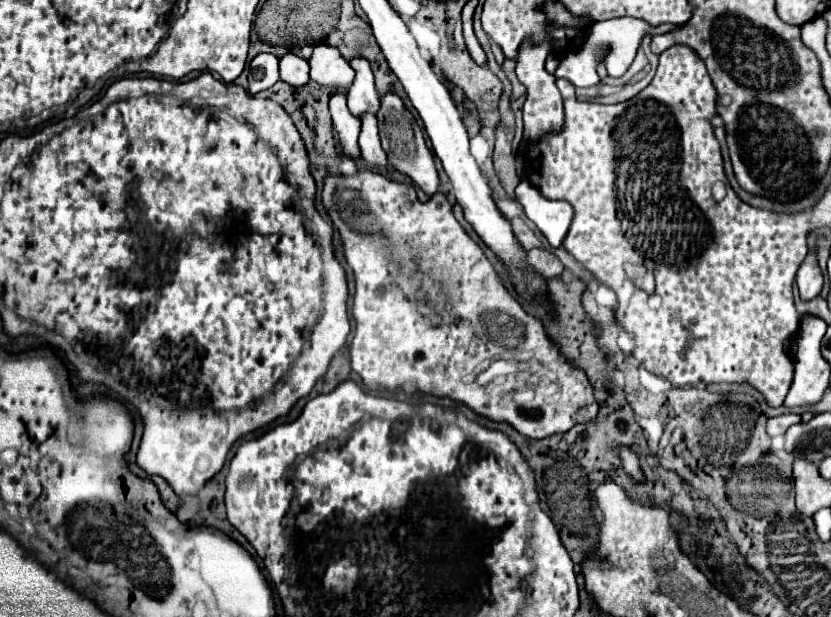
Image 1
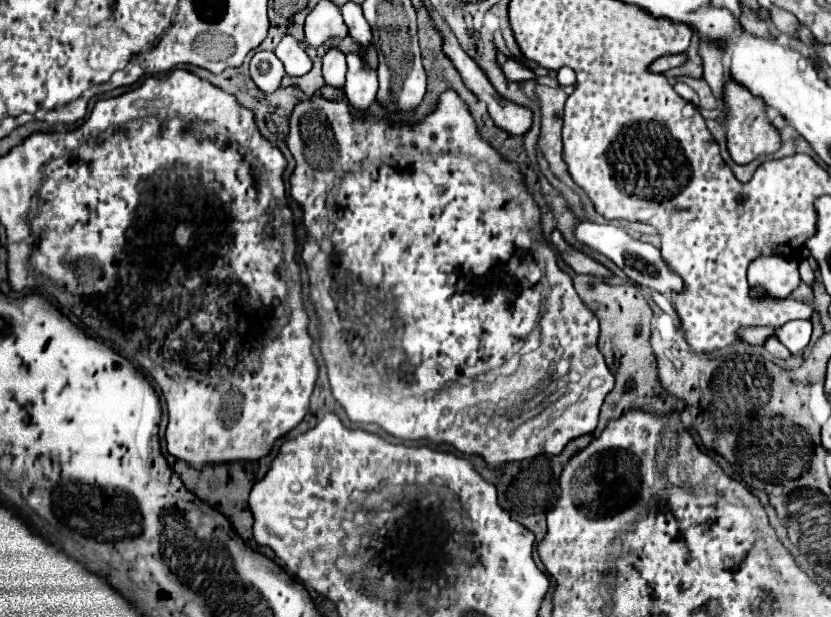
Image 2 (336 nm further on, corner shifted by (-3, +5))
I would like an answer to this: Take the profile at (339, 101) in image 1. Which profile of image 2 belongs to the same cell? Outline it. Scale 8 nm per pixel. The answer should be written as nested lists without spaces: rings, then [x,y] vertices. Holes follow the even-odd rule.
[[[330,48],[322,58],[322,72],[326,84],[342,88],[346,74],[346,56],[338,48]]]

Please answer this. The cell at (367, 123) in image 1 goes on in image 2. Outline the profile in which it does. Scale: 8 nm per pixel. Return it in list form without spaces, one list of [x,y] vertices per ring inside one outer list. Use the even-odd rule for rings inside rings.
[[[348,52],[348,72],[344,92],[348,102],[358,108],[366,110],[376,100],[378,90],[378,76],[364,60],[360,52]]]

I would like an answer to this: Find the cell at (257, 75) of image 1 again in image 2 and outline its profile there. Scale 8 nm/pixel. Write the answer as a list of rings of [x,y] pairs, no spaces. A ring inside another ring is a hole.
[[[256,52],[250,62],[250,76],[262,92],[274,92],[280,88],[280,80],[284,76],[284,66],[276,58],[274,52]]]

